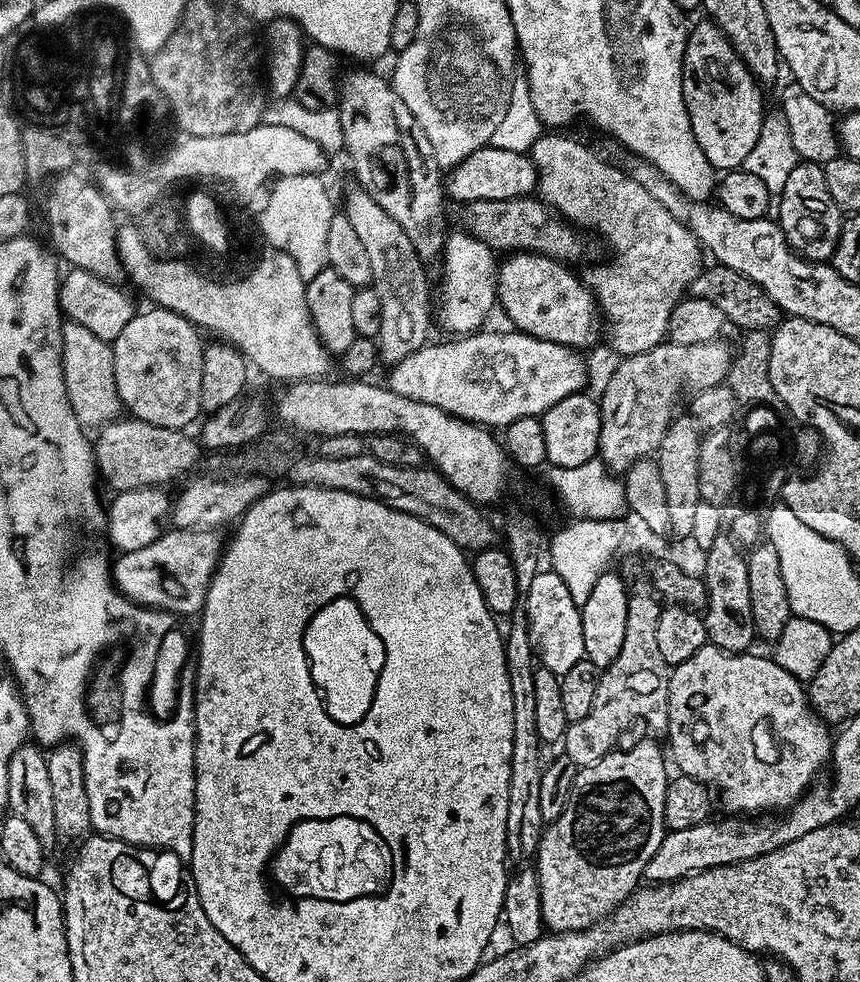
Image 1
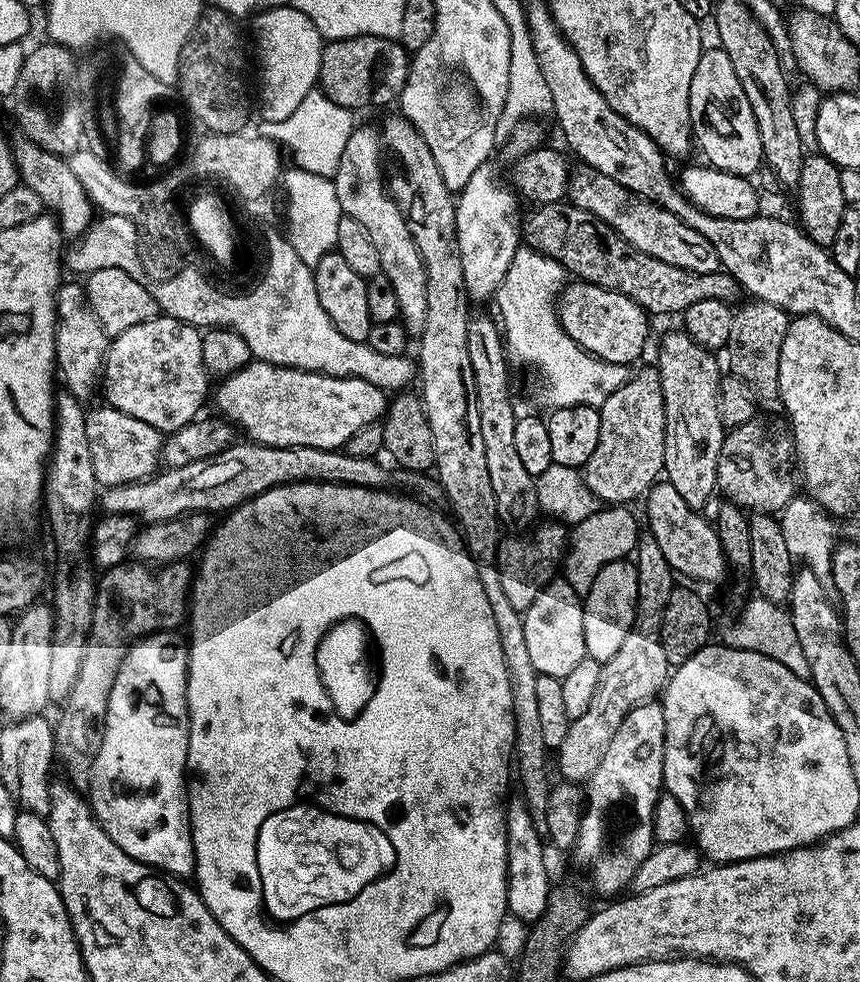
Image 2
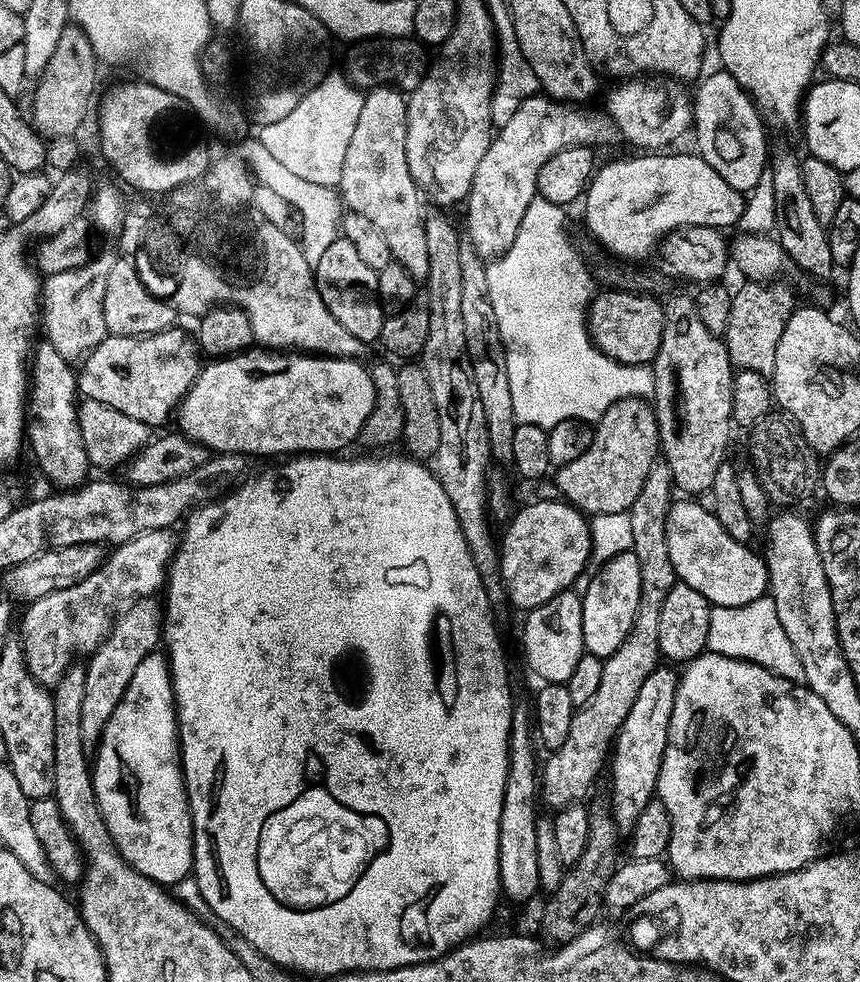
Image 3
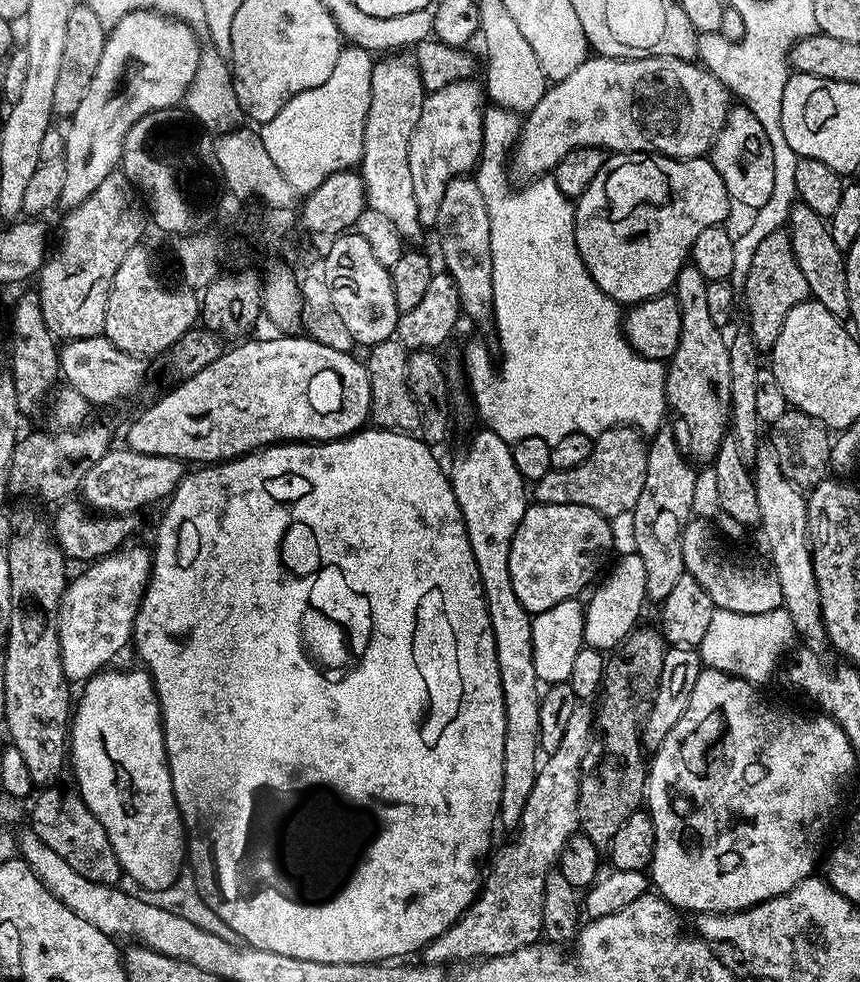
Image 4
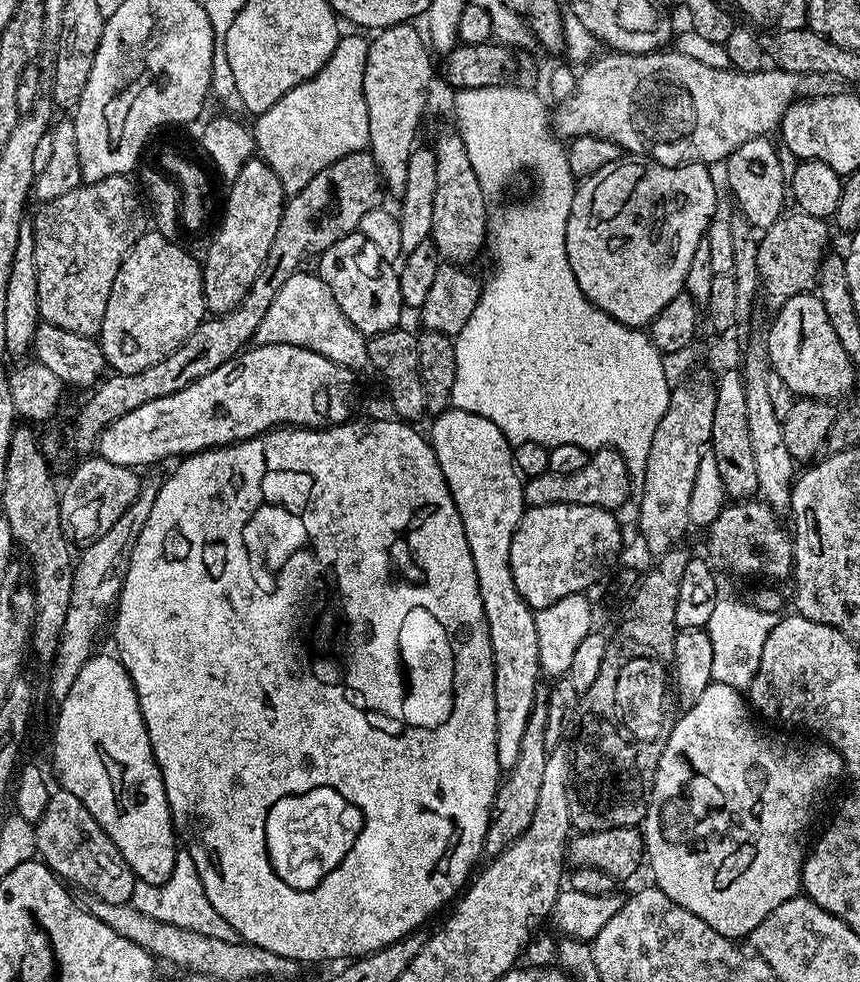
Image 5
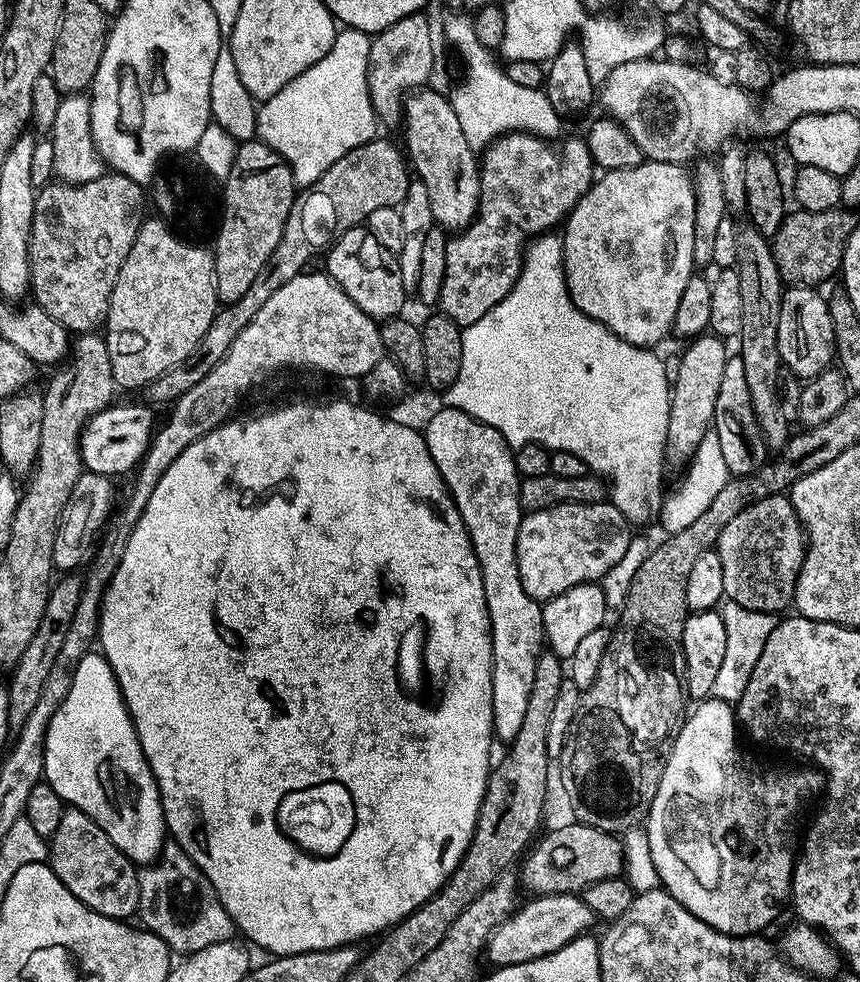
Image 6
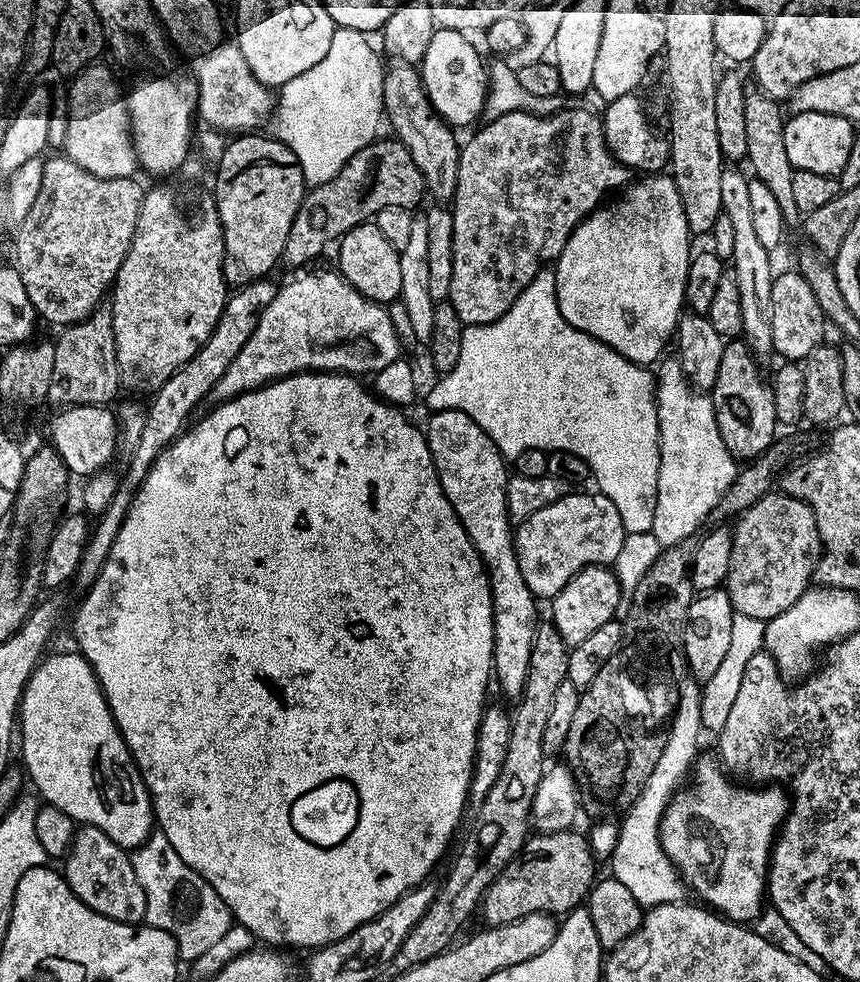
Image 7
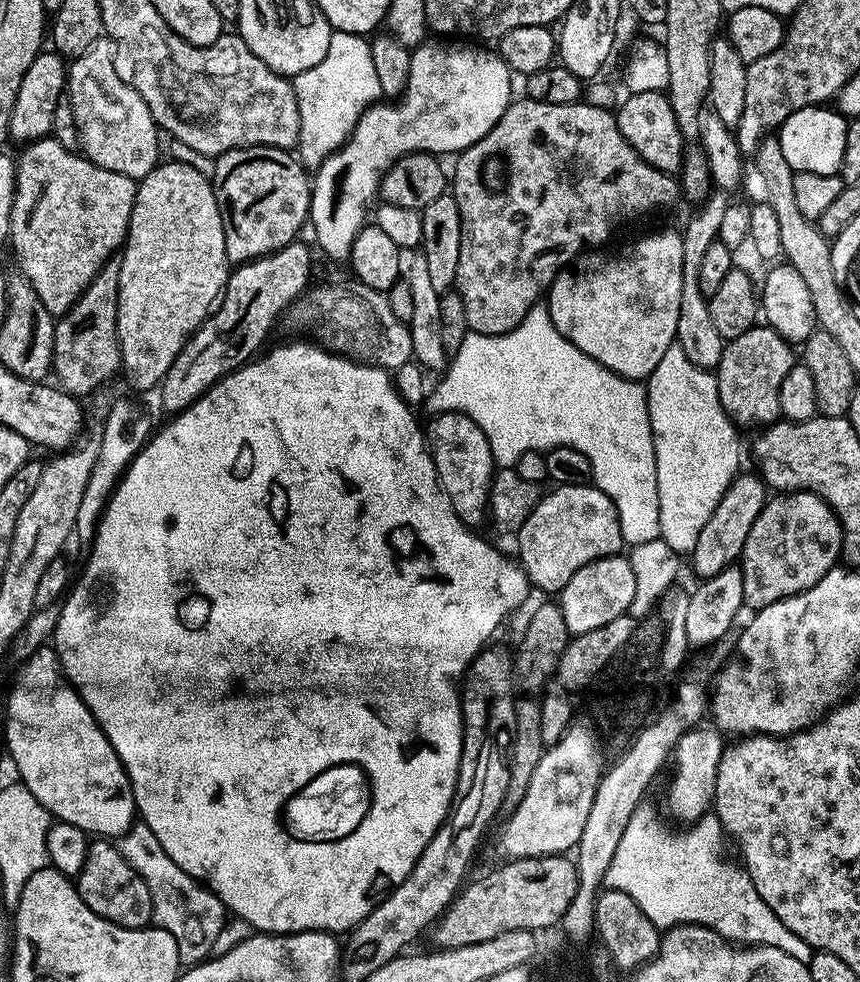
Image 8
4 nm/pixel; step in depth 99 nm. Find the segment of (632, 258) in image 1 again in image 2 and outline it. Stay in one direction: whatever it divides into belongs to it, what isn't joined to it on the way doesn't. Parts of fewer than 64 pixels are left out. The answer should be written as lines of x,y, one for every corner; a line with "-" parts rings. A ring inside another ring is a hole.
577,163
568,177
567,199
574,206
594,214
602,222
606,222
626,242
638,246
646,254
654,258
662,258
662,262
670,262
670,266
682,266
682,270
694,270
698,274
710,274
721,271
718,250
698,234
686,222
682,222
674,214
670,214
659,204
645,200
623,188
614,178
606,178
606,174
598,174
588,164

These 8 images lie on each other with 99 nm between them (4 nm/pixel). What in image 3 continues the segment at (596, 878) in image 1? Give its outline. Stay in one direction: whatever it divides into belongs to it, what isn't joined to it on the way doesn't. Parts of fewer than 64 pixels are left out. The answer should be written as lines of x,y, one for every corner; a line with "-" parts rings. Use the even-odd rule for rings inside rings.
657,666
646,678
646,682
642,682
638,698
634,698
634,706
630,706
630,714
626,714
614,741
614,753
610,758
610,811
621,833
631,833
634,822
638,822
638,814
642,814
644,807
656,796
656,783
662,758
666,754
670,714
674,714
674,698
678,694
680,677
681,673
675,667

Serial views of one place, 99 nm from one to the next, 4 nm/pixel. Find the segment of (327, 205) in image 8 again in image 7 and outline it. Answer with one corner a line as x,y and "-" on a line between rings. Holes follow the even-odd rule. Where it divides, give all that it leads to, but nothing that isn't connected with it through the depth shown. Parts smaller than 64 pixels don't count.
437,28
430,38
430,46
426,46
424,59
418,65
433,110
456,130
467,124
475,125
475,120
481,119
489,87
486,60
468,40
471,39
458,30

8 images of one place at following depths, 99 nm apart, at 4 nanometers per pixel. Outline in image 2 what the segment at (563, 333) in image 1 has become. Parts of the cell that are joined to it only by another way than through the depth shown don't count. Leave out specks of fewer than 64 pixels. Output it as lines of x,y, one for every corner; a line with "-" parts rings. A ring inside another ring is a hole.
585,280
565,283
558,297
558,315
562,330
566,330
578,346
606,364
632,366
648,344
649,313
638,302
626,298
626,294
588,284

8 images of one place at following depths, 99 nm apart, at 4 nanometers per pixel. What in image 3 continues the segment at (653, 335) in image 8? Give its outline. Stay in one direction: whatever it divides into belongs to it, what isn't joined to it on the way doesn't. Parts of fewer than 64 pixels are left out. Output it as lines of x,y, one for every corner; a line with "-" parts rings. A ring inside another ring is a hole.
632,154
629,160
616,160
613,164
597,167
596,175
592,177
592,183
588,185
586,195
583,197
584,204
584,224
588,227
588,232
609,252
609,257
615,258
620,262
633,262
632,260
644,260
652,251
661,247
662,241
668,233
675,228
693,228
694,226
706,226
707,228
718,228
728,230
728,227
739,225
742,214
744,213
744,205
746,203
745,193
734,190
734,186
730,186
730,182
726,182
726,178
722,178
722,174
718,170
714,170
714,166
710,166
710,162
706,162
698,154
692,156
664,156
668,154

